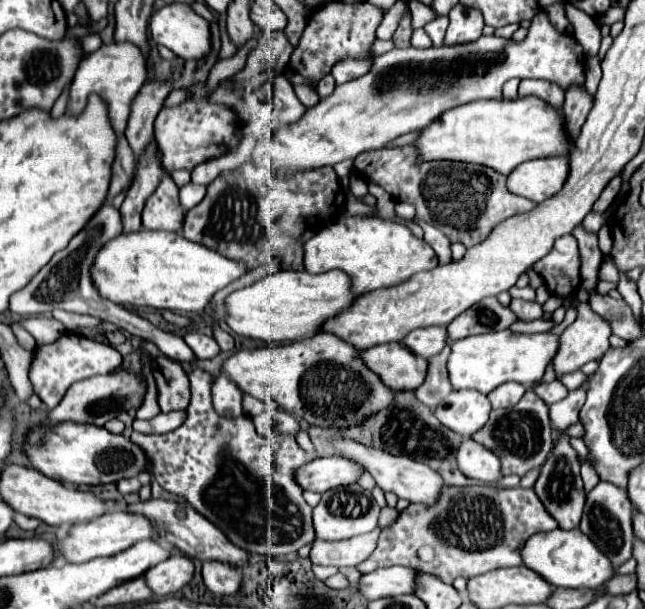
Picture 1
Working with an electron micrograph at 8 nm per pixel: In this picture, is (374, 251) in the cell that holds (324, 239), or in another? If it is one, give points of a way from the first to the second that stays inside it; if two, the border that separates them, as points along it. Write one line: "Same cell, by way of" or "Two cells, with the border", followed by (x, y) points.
Same cell, by way of (364, 254)

